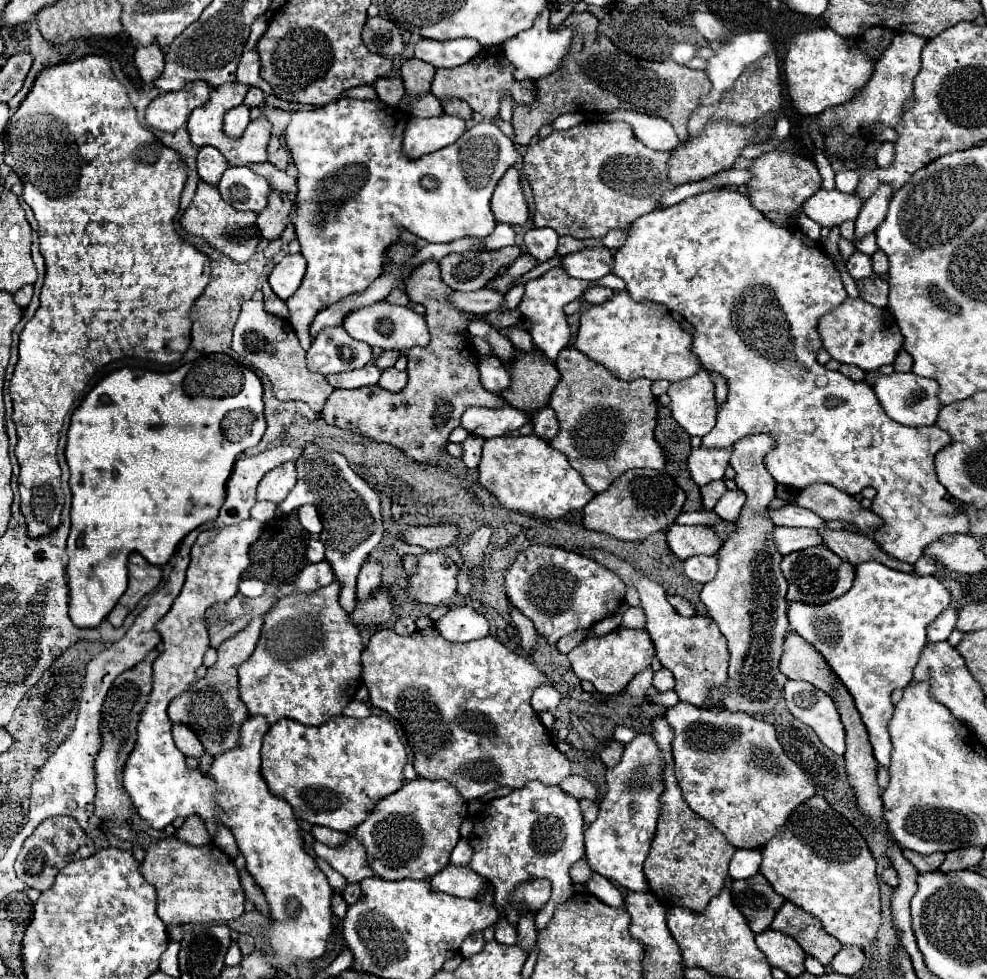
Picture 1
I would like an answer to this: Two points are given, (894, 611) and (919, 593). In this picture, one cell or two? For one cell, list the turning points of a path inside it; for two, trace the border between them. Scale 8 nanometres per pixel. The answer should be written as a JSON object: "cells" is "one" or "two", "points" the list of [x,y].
{"cells":"one","points":[[908,607]]}

